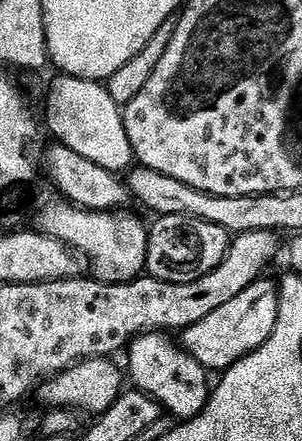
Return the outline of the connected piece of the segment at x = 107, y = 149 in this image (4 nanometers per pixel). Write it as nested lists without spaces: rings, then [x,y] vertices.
[[[63,74],[62,76],[55,76],[59,78],[55,78],[51,82],[51,87],[47,90],[47,122],[45,118],[45,126],[51,129],[51,138],[54,141],[61,143],[65,148],[73,148],[73,152],[77,152],[80,156],[85,156],[85,160],[93,160],[93,164],[101,164],[101,168],[105,168],[106,170],[113,170],[116,172],[127,172],[132,169],[133,163],[136,161],[135,153],[133,152],[133,148],[129,144],[129,136],[125,132],[125,128],[123,127],[123,110],[117,105],[117,103],[113,100],[113,96],[109,96],[109,92],[107,91],[106,85],[102,81],[92,80],[90,78],[74,78],[71,74]]]

